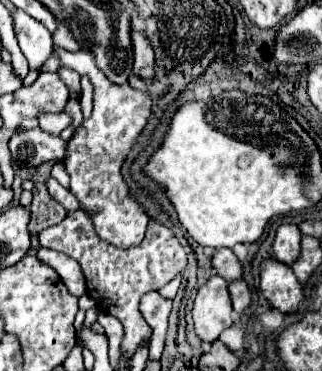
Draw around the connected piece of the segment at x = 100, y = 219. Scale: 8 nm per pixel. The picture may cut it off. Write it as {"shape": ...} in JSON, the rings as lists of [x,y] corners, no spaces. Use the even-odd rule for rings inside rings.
{"shape":[[[55,46],[53,56],[61,60],[61,66],[73,68],[79,74],[87,74],[93,84],[93,114],[89,120],[83,120],[79,128],[75,128],[71,140],[67,142],[65,156],[61,158],[61,164],[71,176],[71,190],[77,196],[81,208],[91,216],[93,228],[101,240],[117,248],[139,246],[145,238],[149,218],[141,206],[129,198],[127,186],[121,178],[121,164],[151,114],[151,98],[147,92],[109,82],[95,66],[91,52],[69,52]]]}

